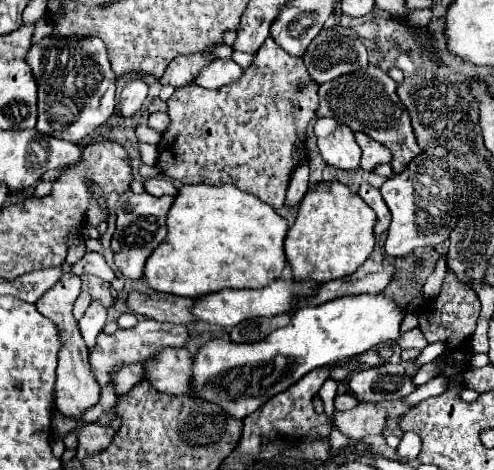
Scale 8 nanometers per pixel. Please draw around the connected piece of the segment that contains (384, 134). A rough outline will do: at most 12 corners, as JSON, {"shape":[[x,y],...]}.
{"shape":[[368,65],[320,85],[332,117],[392,151],[420,153],[396,83]]}

